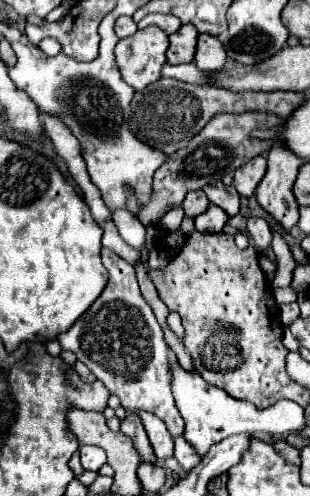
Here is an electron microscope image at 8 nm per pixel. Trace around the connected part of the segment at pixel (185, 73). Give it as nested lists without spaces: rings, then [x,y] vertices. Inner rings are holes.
[[[194,62],[190,64],[182,64],[182,66],[172,66],[172,64],[164,64],[162,68],[162,76],[174,76],[178,80],[184,82],[194,82],[194,84],[206,84],[206,74],[202,70],[198,70],[194,66]]]

